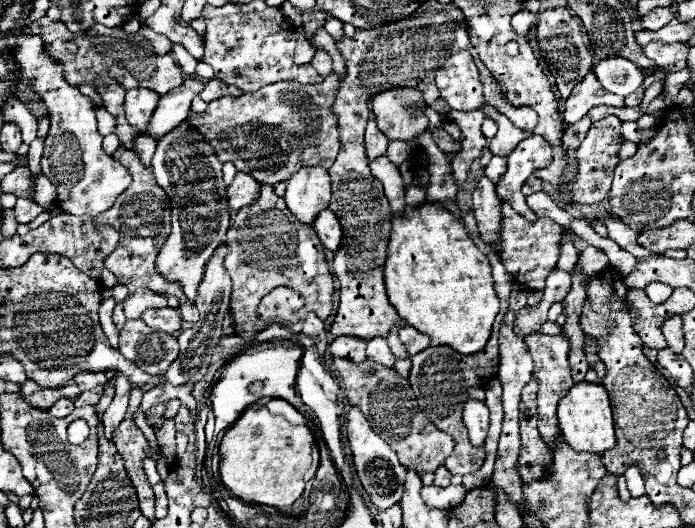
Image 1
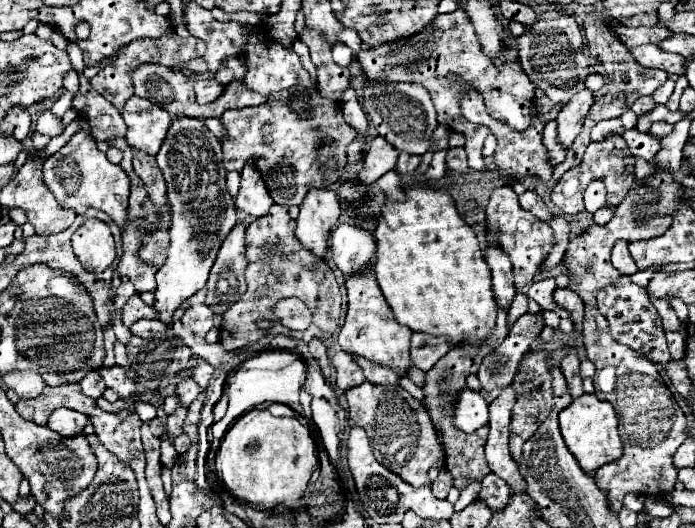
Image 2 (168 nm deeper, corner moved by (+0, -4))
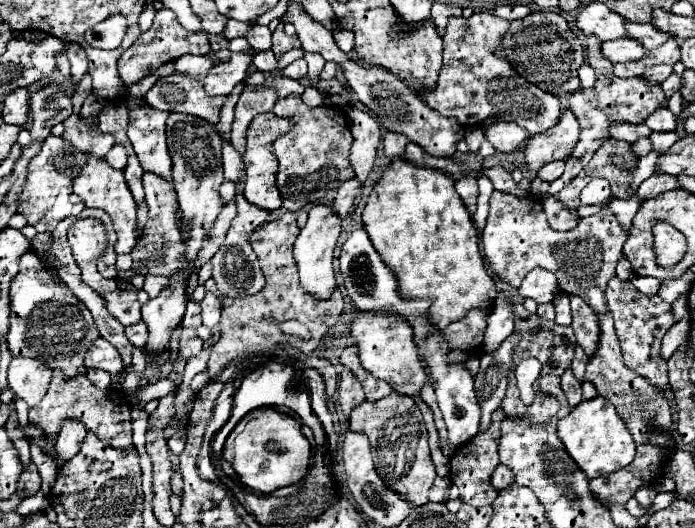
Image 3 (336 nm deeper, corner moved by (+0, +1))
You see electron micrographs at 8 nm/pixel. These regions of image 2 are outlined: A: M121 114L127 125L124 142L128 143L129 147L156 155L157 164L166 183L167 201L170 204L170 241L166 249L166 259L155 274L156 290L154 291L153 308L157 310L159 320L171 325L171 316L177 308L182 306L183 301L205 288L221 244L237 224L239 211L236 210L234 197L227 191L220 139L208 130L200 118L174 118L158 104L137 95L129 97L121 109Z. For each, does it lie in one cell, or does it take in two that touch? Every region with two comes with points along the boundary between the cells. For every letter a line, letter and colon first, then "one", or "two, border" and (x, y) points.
A: two, border (175, 118), (168, 126), (162, 144), (156, 154)

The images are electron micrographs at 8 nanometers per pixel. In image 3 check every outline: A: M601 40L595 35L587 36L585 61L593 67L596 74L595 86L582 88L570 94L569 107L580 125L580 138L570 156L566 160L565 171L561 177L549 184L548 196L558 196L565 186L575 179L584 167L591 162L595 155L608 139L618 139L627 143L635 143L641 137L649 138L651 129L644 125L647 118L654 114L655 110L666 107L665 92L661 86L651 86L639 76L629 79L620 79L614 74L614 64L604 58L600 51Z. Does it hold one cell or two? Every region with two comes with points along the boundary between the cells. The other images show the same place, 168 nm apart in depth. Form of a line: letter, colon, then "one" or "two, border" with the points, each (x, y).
A: two, border (643, 124), (615, 122), (609, 128), (610, 137)

